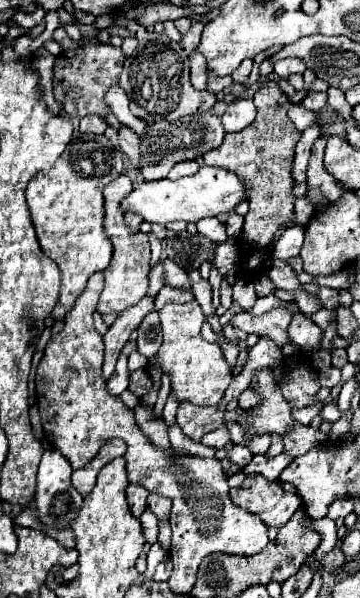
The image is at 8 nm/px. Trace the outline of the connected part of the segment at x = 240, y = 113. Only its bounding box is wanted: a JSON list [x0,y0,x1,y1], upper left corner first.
[223,99,255,131]

